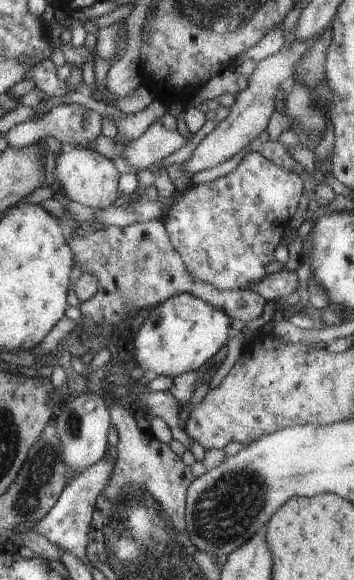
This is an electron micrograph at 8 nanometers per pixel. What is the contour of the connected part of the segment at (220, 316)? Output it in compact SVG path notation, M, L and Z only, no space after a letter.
M187 292L174 295L158 304L140 327L135 337L136 362L150 377L164 375L174 378L179 374L195 372L228 344L231 325L232 319L222 309Z

